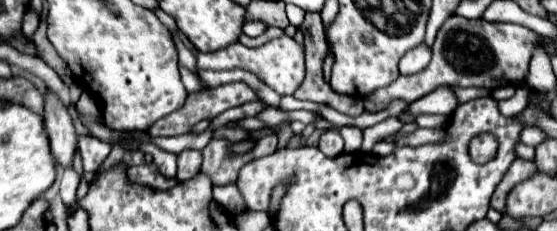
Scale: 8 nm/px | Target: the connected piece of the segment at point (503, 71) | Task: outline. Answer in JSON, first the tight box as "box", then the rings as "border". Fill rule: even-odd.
{"box":[364,17,538,113],"border":[[[448,17],[436,35],[430,65],[416,75],[398,77],[386,89],[378,89],[378,93],[364,99],[364,107],[366,111],[374,113],[386,109],[392,99],[414,103],[440,85],[488,89],[498,89],[502,85],[520,85],[524,83],[536,41],[538,35],[532,29],[516,23],[488,23],[484,19],[468,21],[464,17]]]}

